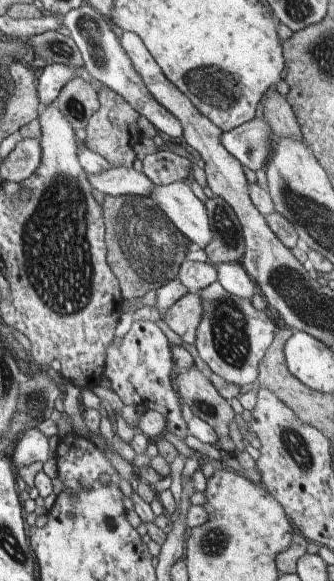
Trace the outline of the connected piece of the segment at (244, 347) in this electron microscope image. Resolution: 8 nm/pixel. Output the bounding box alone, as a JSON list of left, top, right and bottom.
[196,282,278,387]

